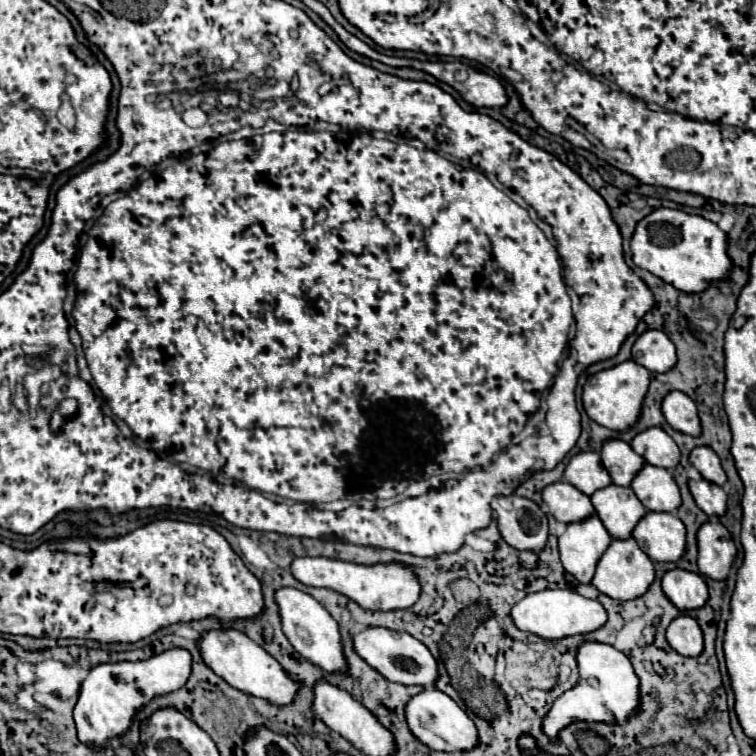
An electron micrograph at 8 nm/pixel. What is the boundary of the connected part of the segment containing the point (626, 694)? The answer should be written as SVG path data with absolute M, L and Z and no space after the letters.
M583 641L577 649L577 667L581 681L575 689L563 693L543 721L543 731L555 741L557 733L573 721L605 721L623 723L639 705L639 679L631 661L615 647L599 641Z

